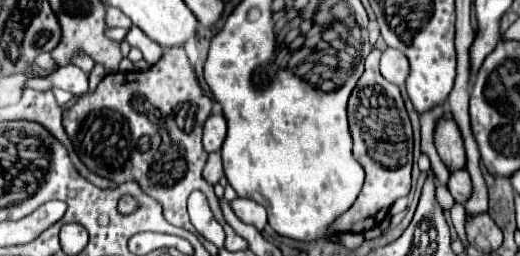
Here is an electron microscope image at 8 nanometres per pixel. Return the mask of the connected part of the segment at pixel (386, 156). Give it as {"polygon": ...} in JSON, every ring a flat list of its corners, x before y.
{"polygon":[[372,50,366,58,366,70,352,90,348,102,348,122,354,140,354,158,362,164,366,178,356,198,354,206,330,226,330,234,346,232,366,232,376,228,388,214,390,206,410,192,410,172,412,172,412,126,408,112,404,108,400,90,390,84,378,70,380,52]]}

